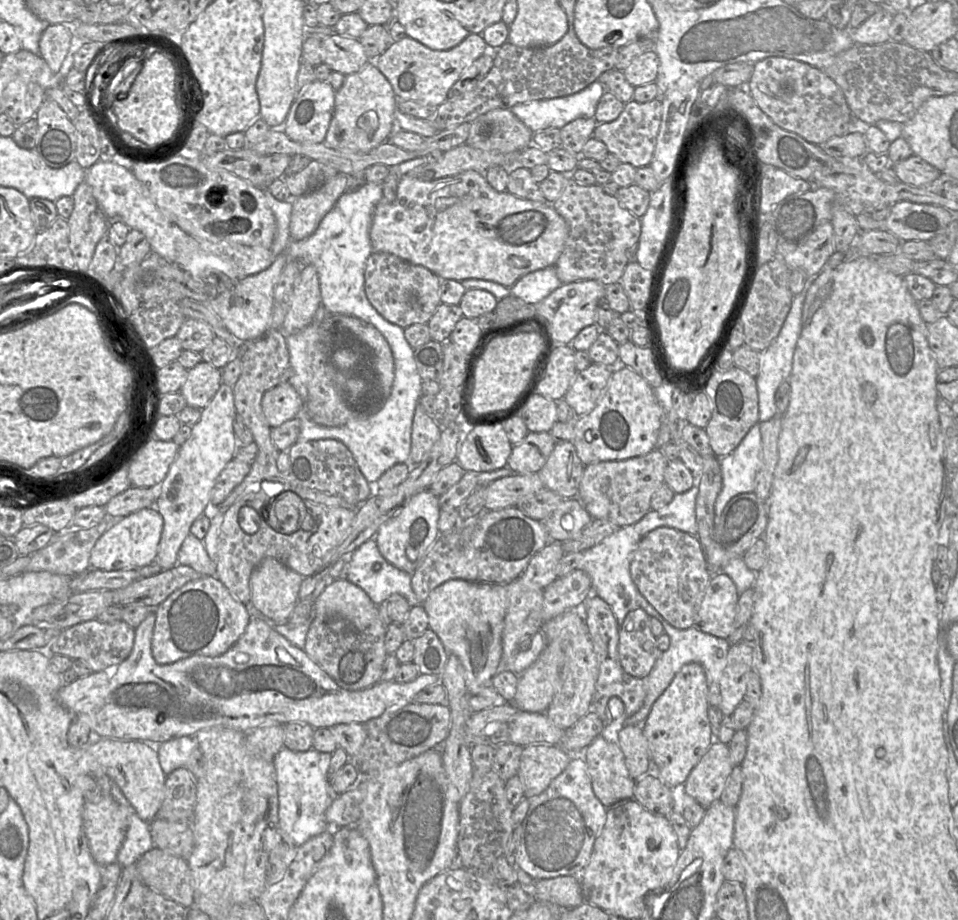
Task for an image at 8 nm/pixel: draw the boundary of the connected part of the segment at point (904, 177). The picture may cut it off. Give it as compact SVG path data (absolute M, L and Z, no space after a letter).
M915 154L895 164L893 169L901 182L914 187L930 184L942 175L939 169Z

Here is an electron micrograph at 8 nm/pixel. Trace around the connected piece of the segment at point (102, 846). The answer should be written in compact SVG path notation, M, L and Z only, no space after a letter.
M103 796L98 803L85 802L83 827L91 855L100 867L117 862L127 829L126 809L112 796Z

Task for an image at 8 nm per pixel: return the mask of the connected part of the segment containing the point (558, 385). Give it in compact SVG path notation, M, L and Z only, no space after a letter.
M556 344L538 393L555 401L563 399L577 372L575 350L571 345Z

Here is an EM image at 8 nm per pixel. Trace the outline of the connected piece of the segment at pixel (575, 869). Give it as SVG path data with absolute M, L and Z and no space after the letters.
M584 752L571 755L567 767L541 794L529 798L515 865L533 880L560 876L581 877L589 863L594 841L602 830L607 808L595 796Z

